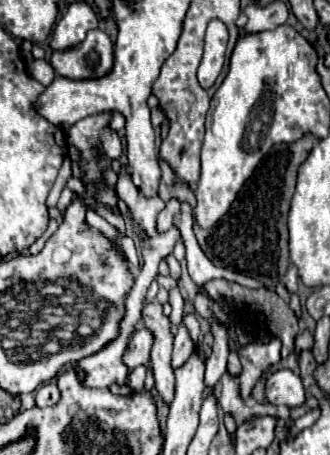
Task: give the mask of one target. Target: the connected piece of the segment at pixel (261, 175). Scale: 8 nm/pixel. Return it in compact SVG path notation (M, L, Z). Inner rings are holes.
M306 135L296 143L274 145L268 157L256 167L254 175L246 181L230 211L224 215L224 231L204 231L194 223L196 239L206 253L206 257L218 267L218 259L226 269L250 275L258 279L264 287L274 289L290 261L288 261L288 227L286 219L290 213L290 201L296 187L296 175L310 149L314 147L314 137Z

